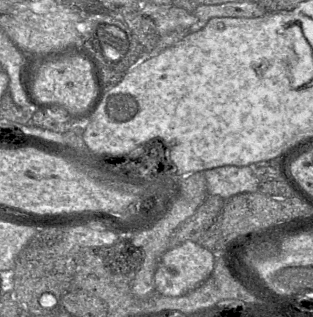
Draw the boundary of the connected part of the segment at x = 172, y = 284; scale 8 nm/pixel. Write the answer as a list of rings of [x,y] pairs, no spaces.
[[[185,241],[167,250],[154,275],[156,293],[177,297],[206,281],[215,265],[215,257],[207,248],[194,241]]]

